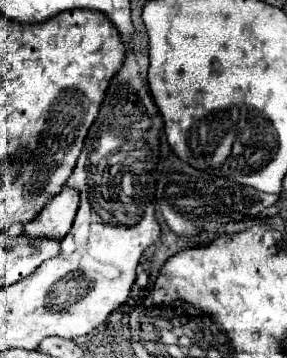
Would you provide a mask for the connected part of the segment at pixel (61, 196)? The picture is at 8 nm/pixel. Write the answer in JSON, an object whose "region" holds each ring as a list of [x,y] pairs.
{"region":[[[63,186],[63,190],[43,208],[43,212],[23,228],[23,238],[33,240],[35,238],[51,238],[61,240],[73,224],[73,218],[79,208],[79,192]]]}

